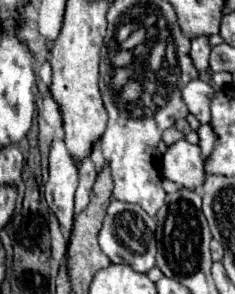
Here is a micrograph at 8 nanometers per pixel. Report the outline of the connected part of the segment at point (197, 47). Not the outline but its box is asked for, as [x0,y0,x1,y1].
[190,36,210,74]

